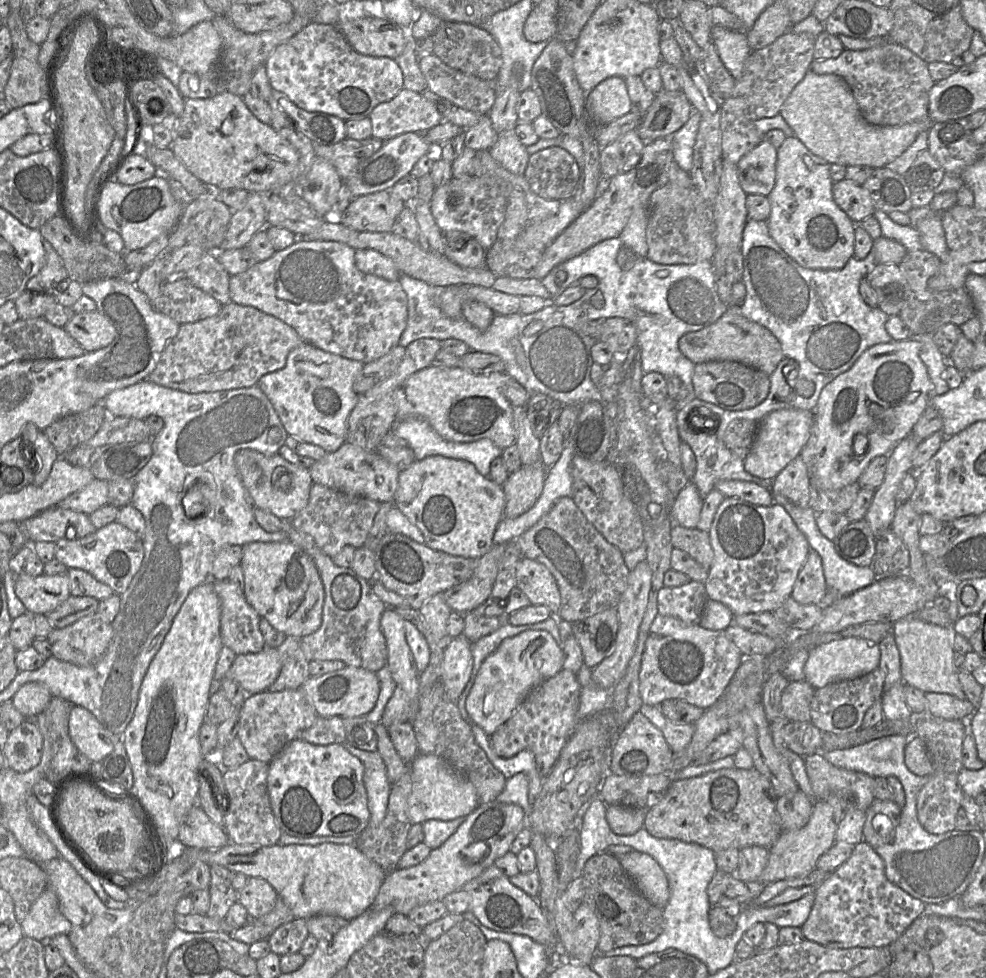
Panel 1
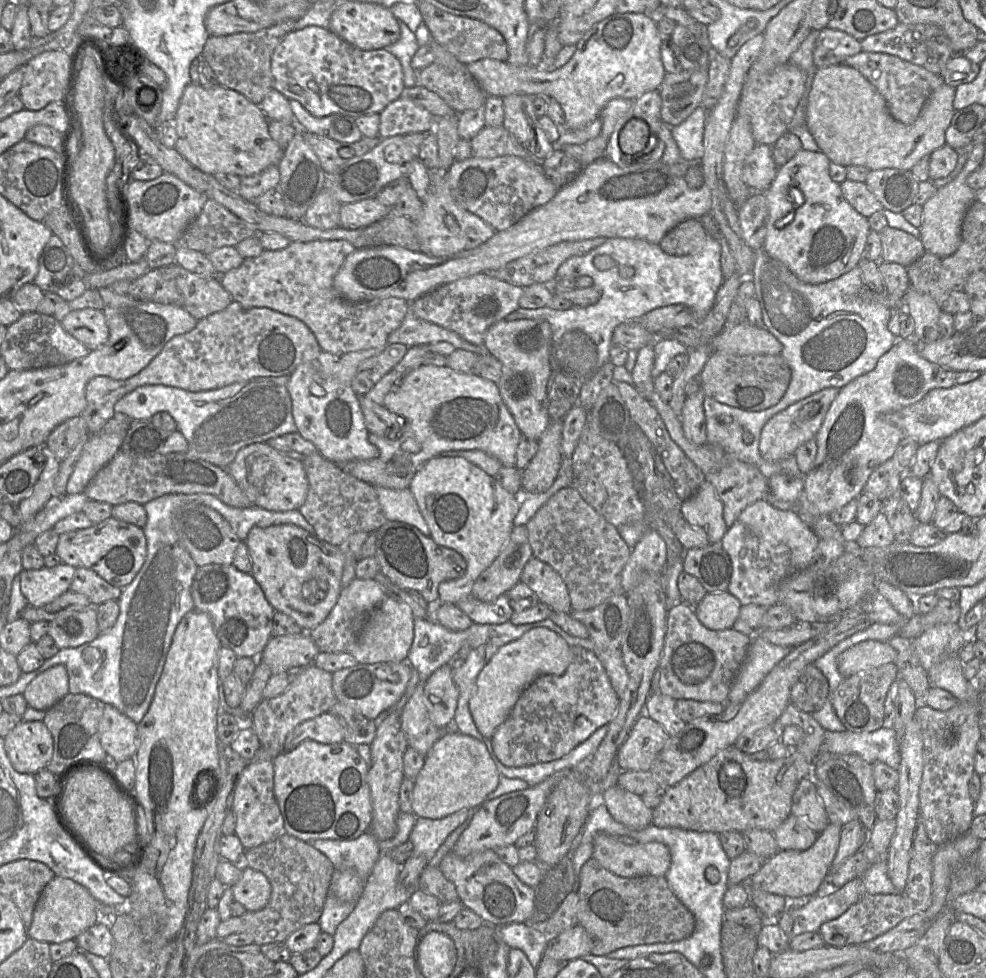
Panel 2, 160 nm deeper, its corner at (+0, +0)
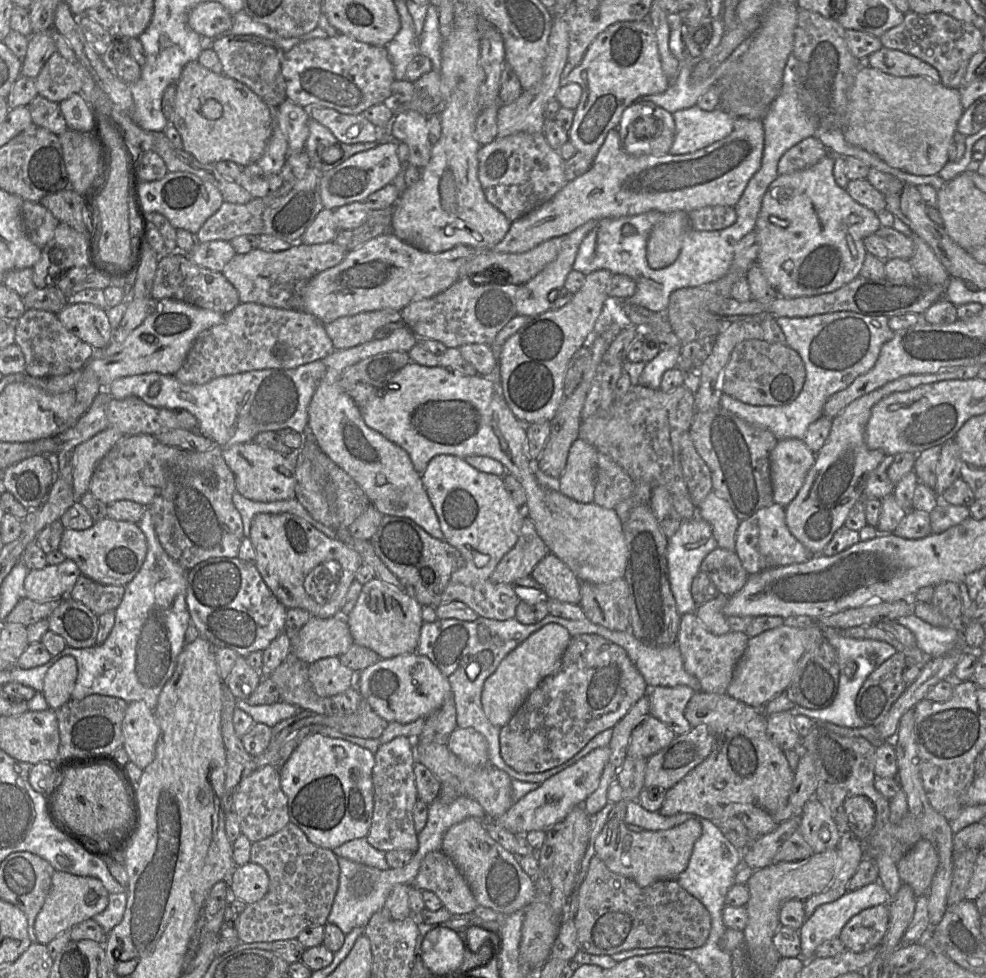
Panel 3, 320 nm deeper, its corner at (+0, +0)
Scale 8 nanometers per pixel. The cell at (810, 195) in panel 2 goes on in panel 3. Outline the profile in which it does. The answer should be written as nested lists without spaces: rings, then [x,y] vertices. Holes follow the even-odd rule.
[[[827,155],[810,168],[790,174],[778,175],[778,177],[769,185],[766,193],[764,194],[755,226],[755,232],[759,244],[756,264],[761,268],[770,285],[777,291],[779,296],[783,298],[793,299],[830,293],[859,277],[860,270],[867,255],[864,241],[870,235],[876,234],[876,232],[881,228],[878,214],[856,202],[845,189],[841,188],[836,183],[833,176],[833,165],[834,158]]]

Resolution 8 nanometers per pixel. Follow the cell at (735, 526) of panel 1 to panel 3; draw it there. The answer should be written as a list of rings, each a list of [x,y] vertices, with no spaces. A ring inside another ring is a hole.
[[[777,503],[761,508],[739,523],[735,553],[748,575],[761,571],[805,562],[814,555],[790,532],[786,524],[785,508]]]

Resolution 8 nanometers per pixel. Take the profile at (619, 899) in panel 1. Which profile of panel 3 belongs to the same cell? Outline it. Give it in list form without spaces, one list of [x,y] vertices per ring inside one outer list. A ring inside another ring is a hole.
[[[594,855],[591,858],[585,878],[579,887],[578,908],[574,922],[577,930],[577,942],[579,949],[586,953],[594,955],[613,955],[615,953],[634,948],[653,948],[659,946],[668,946],[682,949],[697,948],[702,946],[706,942],[711,929],[711,916],[708,910],[698,899],[696,899],[685,889],[683,889],[679,885],[677,880],[658,880],[649,886],[641,887],[630,878],[624,877],[622,875],[610,871],[597,855]]]

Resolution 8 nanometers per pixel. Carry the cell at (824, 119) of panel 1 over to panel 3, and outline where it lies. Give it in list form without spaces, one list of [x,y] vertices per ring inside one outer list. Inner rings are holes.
[[[863,65],[862,68],[856,74],[854,81],[847,92],[845,126],[841,130],[841,132],[848,143],[861,147],[866,151],[875,154],[892,168],[899,169],[903,172],[919,176],[938,174],[940,170],[949,161],[948,150],[952,142],[953,135],[956,131],[957,123],[964,112],[964,108],[961,105],[960,92],[961,89],[949,88],[943,85],[941,82],[936,83],[925,77],[897,77],[886,74],[868,65]]]

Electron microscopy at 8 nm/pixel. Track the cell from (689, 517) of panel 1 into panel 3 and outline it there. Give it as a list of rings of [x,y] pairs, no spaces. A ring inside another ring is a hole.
[[[712,490],[696,507],[697,516],[707,521],[719,548],[735,552],[739,519],[724,499]]]

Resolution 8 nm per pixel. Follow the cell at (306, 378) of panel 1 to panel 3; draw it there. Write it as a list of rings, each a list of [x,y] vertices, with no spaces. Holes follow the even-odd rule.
[[[402,326],[385,339],[373,339],[367,343],[343,350],[335,350],[323,358],[326,371],[319,382],[308,407],[308,429],[320,449],[340,468],[348,473],[362,488],[377,510],[384,515],[401,516],[413,520],[435,539],[444,540],[439,519],[425,487],[411,462],[408,453],[369,428],[360,408],[339,385],[343,370],[363,359],[390,351],[407,352],[419,342],[419,338]]]

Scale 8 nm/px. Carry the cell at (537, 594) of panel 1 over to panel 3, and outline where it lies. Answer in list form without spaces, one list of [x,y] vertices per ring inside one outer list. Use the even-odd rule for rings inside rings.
[[[546,555],[530,575],[542,586],[548,599],[579,605],[581,581],[556,555]]]

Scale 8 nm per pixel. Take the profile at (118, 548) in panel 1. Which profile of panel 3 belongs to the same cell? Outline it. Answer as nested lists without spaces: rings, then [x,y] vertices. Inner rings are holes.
[[[104,517],[103,519],[94,522],[91,527],[84,530],[64,528],[58,550],[66,559],[74,561],[81,574],[91,580],[103,585],[124,586],[139,571],[147,554],[147,541],[137,523]]]

